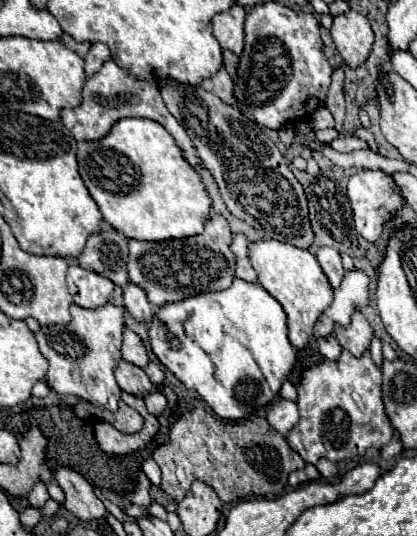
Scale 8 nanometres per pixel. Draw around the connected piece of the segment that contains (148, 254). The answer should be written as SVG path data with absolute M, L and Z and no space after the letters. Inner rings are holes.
M210 215L204 223L204 233L194 235L194 237L186 237L186 239L168 239L168 241L138 241L138 239L130 239L128 241L128 277L130 283L142 287L146 291L146 297L150 299L152 305L166 305L172 301L182 301L186 297L192 295L200 295L200 293L208 293L208 291L220 291L230 287L230 283L234 281L234 255L228 249L228 241L232 241L232 231L230 225L226 221L224 215Z

